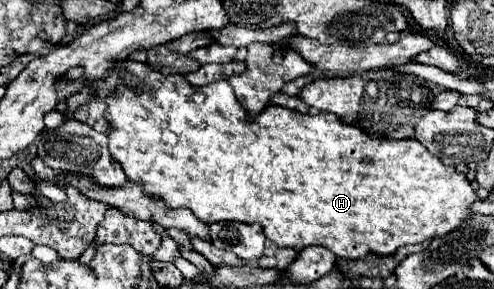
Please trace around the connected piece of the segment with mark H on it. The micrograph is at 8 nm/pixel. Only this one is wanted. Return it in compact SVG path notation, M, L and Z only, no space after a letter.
M119 61L107 77L107 81L95 81L89 83L89 87L95 89L95 95L99 95L107 105L107 119L113 131L109 133L109 151L111 155L123 165L123 171L127 177L135 183L139 183L147 195L155 195L161 201L165 201L169 207L187 207L203 221L205 225L217 223L217 221L241 221L241 223L261 223L263 233L267 239L271 239L277 247L291 247L291 249L303 249L309 245L321 245L329 251L333 251L341 259L365 259L369 253L375 255L393 255L403 245L417 245L427 239L443 237L463 225L473 215L471 203L477 201L477 193L467 181L465 173L455 171L453 165L441 163L435 155L431 155L419 141L415 139L371 139L361 129L355 129L355 125L345 125L335 117L333 113L319 113L319 115L301 115L295 111L289 111L279 105L267 105L263 113L249 115L243 105L237 101L231 85L227 80L219 80L203 87L189 85L189 81L183 75L161 75L159 71L153 71L145 63L137 61Z

